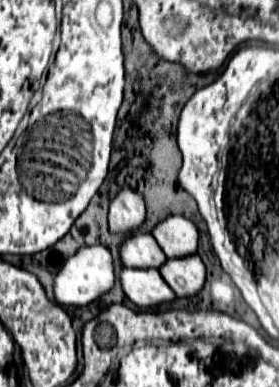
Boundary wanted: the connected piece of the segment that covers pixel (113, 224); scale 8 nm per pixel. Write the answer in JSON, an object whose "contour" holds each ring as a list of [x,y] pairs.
{"contour":[[[124,187],[118,193],[118,197],[110,203],[108,213],[110,233],[132,233],[140,229],[144,221],[146,221],[146,207],[142,195]]]}

